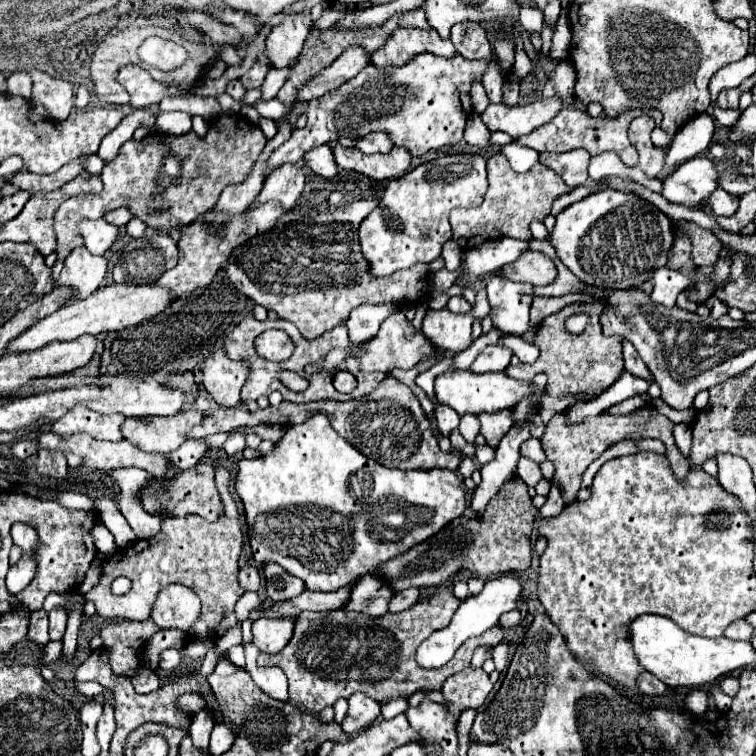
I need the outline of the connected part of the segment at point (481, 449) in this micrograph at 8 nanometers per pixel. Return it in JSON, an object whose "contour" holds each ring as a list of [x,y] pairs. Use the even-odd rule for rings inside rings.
{"contour":[[[473,444],[473,446],[475,446],[475,458],[481,464],[487,464],[487,462],[491,462],[491,458],[495,458],[495,450],[491,446],[487,446],[487,444],[483,444],[483,446]]]}

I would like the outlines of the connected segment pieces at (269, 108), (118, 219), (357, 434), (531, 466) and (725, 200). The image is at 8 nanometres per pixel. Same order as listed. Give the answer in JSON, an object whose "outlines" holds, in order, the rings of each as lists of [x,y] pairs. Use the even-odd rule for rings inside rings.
{"outlines":[[[[273,98],[271,102],[265,102],[265,104],[257,104],[255,106],[265,118],[271,118],[271,120],[275,120],[277,124],[279,124],[279,120],[283,120],[285,116],[287,116],[287,106],[281,102],[281,100],[277,100],[277,98]]],[[[121,206],[121,208],[113,210],[111,214],[107,214],[107,216],[105,216],[105,220],[107,220],[107,222],[111,222],[111,224],[115,224],[115,226],[125,226],[131,218],[135,218],[135,216],[133,216],[133,212],[131,212],[129,208],[125,208],[125,206]]],[[[387,376],[377,386],[377,390],[373,390],[371,394],[359,400],[349,400],[349,402],[325,400],[325,414],[329,416],[331,426],[367,458],[373,458],[375,462],[387,468],[399,468],[399,470],[447,468],[455,472],[461,462],[461,452],[439,450],[437,440],[429,430],[429,420],[421,416],[421,410],[423,408],[415,398],[415,394],[405,384],[397,382],[391,376]]],[[[525,456],[519,458],[517,474],[523,478],[523,482],[525,482],[527,486],[535,486],[535,484],[543,478],[543,474],[541,474],[541,470],[539,470],[539,464],[535,464],[533,460],[529,460],[529,458],[525,458]]],[[[715,190],[715,194],[711,196],[711,206],[707,206],[715,216],[733,216],[739,208],[739,200],[741,196],[737,194],[729,194],[725,190]]]]}

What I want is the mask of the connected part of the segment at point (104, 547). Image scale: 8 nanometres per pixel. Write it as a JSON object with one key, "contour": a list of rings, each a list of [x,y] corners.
{"contour":[[[103,524],[95,526],[95,528],[91,530],[91,536],[93,536],[95,546],[97,546],[97,550],[99,550],[99,554],[101,554],[103,558],[111,558],[111,556],[117,554],[117,546],[115,546],[113,534],[111,534]]]}

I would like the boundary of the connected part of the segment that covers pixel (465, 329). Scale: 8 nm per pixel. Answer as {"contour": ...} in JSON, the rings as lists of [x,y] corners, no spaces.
{"contour":[[[479,290],[475,304],[467,314],[455,314],[451,310],[429,310],[423,320],[423,334],[437,350],[443,352],[455,352],[455,348],[469,348],[473,342],[473,320],[481,315],[488,315],[489,312],[486,290]]]}

